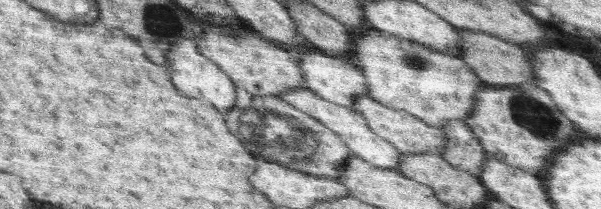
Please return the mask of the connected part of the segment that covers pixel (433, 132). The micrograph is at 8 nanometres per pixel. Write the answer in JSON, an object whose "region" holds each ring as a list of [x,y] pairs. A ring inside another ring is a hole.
{"region":[[[358,95],[354,97],[354,111],[358,111],[360,115],[368,122],[368,127],[380,137],[389,141],[400,153],[437,153],[442,151],[442,147],[446,145],[446,134],[438,127],[430,127],[430,125],[422,119],[414,118],[406,111],[396,111],[392,107],[384,107],[382,103],[372,99],[369,95]]]}

